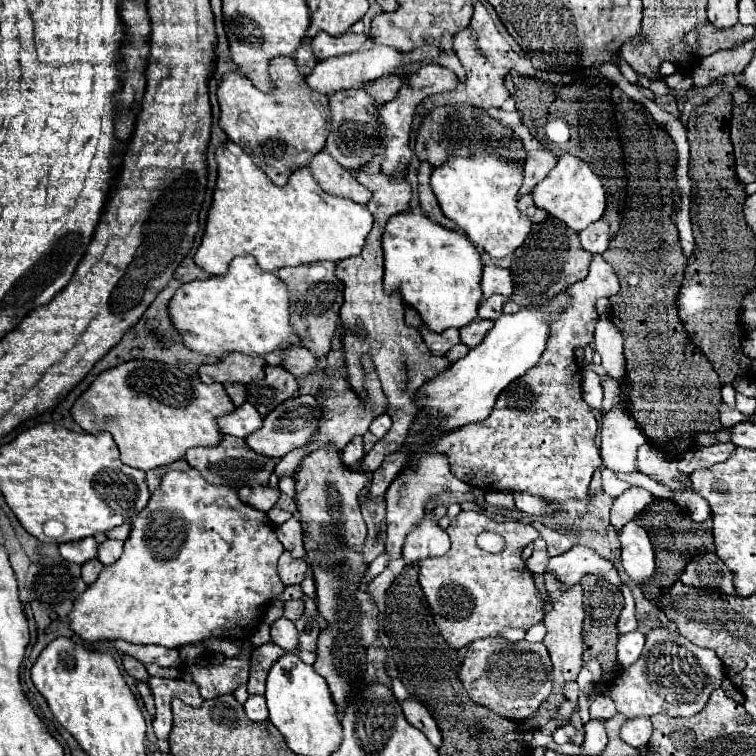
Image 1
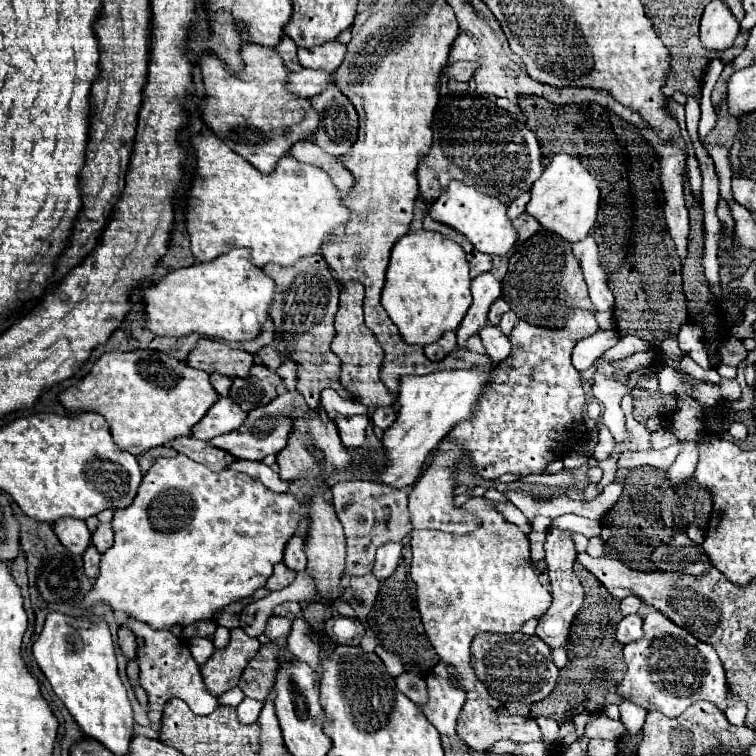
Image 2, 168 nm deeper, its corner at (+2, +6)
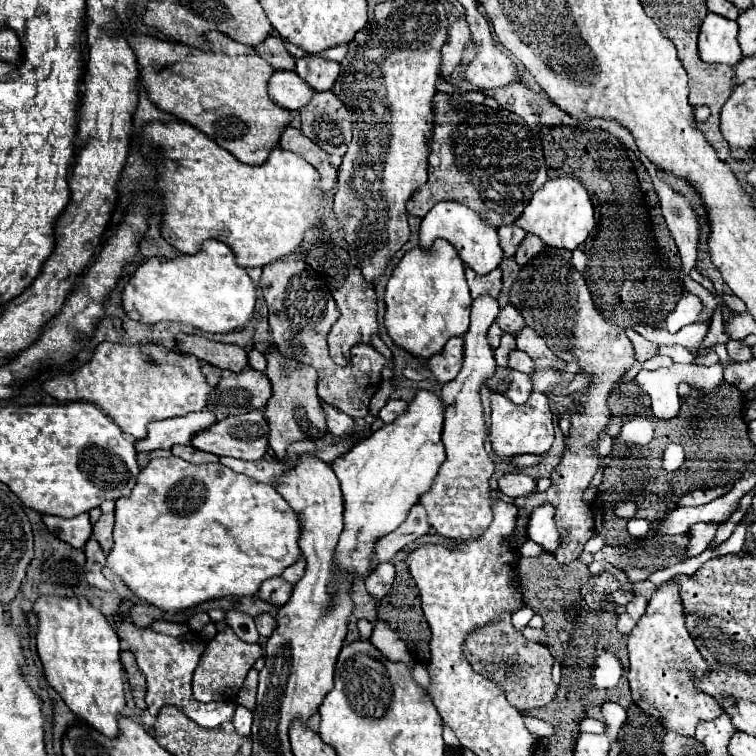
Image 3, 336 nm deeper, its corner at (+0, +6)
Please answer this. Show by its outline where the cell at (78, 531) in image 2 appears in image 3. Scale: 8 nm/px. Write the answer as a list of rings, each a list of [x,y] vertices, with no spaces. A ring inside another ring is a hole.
[[[82,513],[82,515],[72,517],[72,519],[42,515],[42,521],[50,533],[58,535],[58,539],[70,543],[76,549],[82,549],[92,535],[92,523],[88,519],[88,513]]]

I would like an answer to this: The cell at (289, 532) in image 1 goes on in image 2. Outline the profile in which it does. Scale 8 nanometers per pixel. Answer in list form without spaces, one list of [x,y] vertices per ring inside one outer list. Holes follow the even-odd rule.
[[[292,535],[284,547],[284,563],[294,569],[294,571],[302,571],[308,563],[306,553],[304,553],[304,541],[298,535]]]

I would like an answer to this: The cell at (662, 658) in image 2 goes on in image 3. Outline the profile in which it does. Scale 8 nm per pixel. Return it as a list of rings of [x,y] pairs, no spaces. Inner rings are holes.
[[[672,579],[660,585],[650,597],[638,627],[628,635],[628,653],[632,699],[644,713],[658,719],[666,729],[684,737],[694,737],[694,729],[700,721],[710,721],[722,715],[722,707],[718,707],[720,703],[694,687],[694,679],[706,675],[708,665],[688,635],[684,611],[680,611],[680,587],[672,583]]]

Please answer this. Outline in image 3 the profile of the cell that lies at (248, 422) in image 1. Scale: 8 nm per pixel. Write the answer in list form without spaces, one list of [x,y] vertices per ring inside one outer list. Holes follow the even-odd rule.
[[[196,411],[186,417],[174,417],[158,423],[150,423],[146,439],[134,443],[136,451],[154,451],[154,449],[172,449],[174,445],[190,443],[192,435],[216,423],[216,415],[206,411]]]

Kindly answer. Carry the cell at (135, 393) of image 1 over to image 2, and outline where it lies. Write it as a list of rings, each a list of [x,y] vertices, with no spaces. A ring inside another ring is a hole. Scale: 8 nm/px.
[[[138,349],[132,353],[104,353],[92,367],[92,371],[76,385],[76,389],[66,389],[60,393],[60,403],[72,413],[94,411],[102,415],[112,431],[114,443],[120,451],[128,451],[132,455],[142,455],[154,447],[168,445],[176,437],[192,437],[192,427],[200,423],[206,411],[218,401],[218,393],[210,385],[210,375],[192,369],[186,363],[148,349]]]

